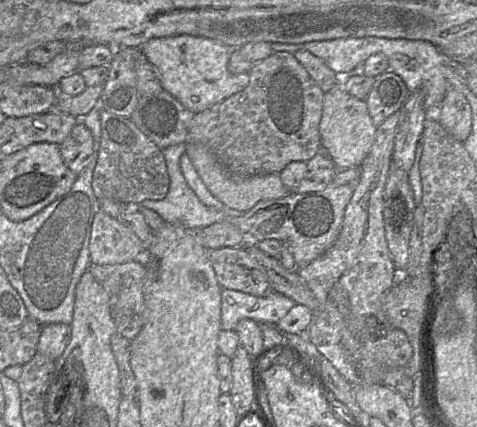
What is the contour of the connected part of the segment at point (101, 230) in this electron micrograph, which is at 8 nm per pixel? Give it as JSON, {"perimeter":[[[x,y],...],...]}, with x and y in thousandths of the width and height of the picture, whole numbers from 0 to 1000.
{"perimeter":[[[208,492],[187,564],[193,618],[237,621],[279,611],[306,581],[291,555],[247,513]]]}

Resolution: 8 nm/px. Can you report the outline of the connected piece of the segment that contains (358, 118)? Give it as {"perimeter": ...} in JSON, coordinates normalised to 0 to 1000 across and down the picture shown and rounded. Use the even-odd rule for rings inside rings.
{"perimeter":[[[706,194],[679,220],[669,290],[673,342],[688,354],[706,396],[755,391],[776,356],[788,307],[790,300],[774,269],[767,239],[727,218],[715,194]]]}

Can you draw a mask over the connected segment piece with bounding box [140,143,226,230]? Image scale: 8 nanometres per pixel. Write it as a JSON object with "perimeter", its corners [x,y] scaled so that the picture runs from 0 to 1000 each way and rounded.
{"perimeter":[[[377,335],[340,349],[356,419],[354,445],[344,466],[306,466],[294,475],[294,485],[323,492],[352,525],[375,527],[403,539],[417,539],[453,520],[468,518],[474,506],[447,485],[436,485],[426,478],[409,450],[394,436],[377,393],[377,370],[390,358],[390,342],[390,335]]]}

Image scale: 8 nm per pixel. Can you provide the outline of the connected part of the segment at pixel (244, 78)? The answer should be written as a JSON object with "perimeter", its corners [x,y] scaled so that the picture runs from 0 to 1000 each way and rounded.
{"perimeter":[[[382,80],[319,89],[296,115],[325,162],[342,208],[405,265],[417,265],[507,213],[524,190],[522,169],[480,169],[486,115],[455,94]]]}

